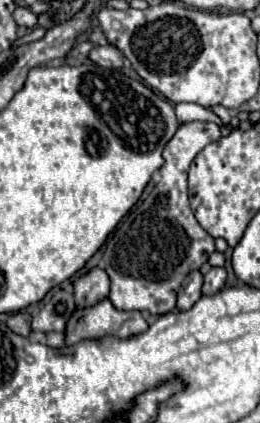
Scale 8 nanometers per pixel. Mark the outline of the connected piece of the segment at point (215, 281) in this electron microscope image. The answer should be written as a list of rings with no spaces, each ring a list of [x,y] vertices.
[[[211,268],[205,274],[203,294],[215,294],[215,292],[219,292],[219,288],[223,288],[223,284],[225,284],[225,278],[227,278],[225,268]]]

